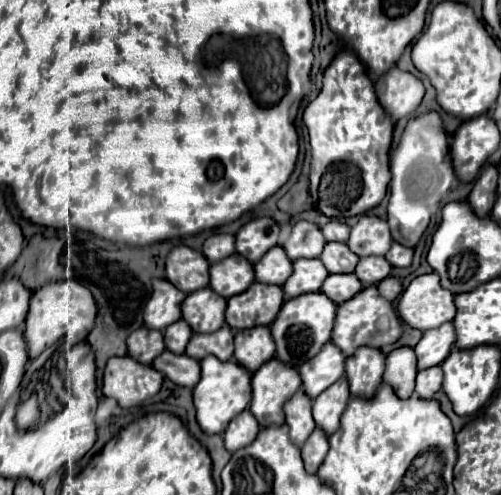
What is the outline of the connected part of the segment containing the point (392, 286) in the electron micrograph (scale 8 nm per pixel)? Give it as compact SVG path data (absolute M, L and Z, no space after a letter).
M388 276L388 278L384 278L384 280L380 280L378 284L376 284L376 288L378 288L378 292L380 292L380 296L382 298L386 298L386 300L396 300L398 298L398 294L402 292L402 284L400 284L400 280L398 278L394 278L394 276Z

